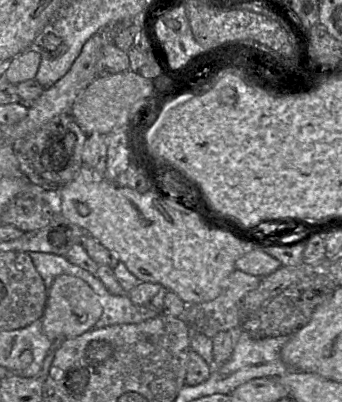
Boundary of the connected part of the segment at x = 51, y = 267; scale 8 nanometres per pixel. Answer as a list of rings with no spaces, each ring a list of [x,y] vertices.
[[[28,252],[36,270],[41,275],[47,289],[50,288],[53,281],[62,274],[72,275],[84,280],[90,287],[97,292],[95,287],[98,286],[96,279],[103,284],[94,274],[71,263],[65,256],[44,253],[44,252]]]

